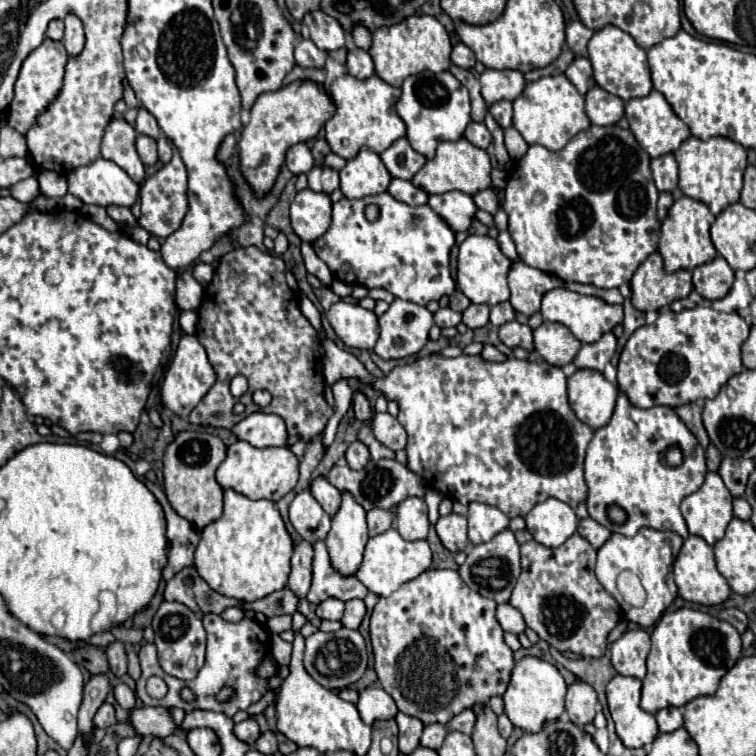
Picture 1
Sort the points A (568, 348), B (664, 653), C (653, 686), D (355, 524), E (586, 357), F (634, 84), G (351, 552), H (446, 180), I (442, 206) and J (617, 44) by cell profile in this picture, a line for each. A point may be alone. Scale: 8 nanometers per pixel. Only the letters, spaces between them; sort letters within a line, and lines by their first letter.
A
B C
D G
E
F J
H
I

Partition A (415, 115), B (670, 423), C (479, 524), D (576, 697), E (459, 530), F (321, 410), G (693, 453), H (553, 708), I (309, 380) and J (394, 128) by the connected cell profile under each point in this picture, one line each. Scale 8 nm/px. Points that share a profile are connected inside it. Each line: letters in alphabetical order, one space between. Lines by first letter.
A
B G
C
D
E
F I
H
J

